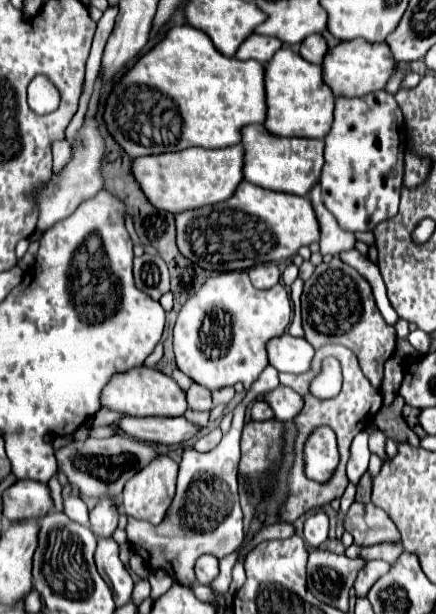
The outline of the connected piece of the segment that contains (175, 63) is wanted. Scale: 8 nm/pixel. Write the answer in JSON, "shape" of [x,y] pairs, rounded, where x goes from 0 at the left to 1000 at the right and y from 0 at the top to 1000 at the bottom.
{"shape":[[[433,41],[392,44],[351,80],[323,90],[310,106],[259,135],[241,161],[236,197],[255,223],[287,249],[296,249],[296,256],[365,252],[456,236],[470,243],[539,236],[553,230],[553,210],[562,204],[608,197],[603,106],[580,96],[544,99],[498,86],[479,60]]]}

